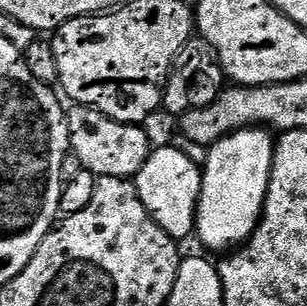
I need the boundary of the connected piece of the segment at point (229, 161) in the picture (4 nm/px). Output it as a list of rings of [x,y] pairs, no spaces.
[[[244,128],[222,138],[206,151],[207,163],[204,161],[201,166],[203,187],[199,211],[195,213],[195,229],[197,238],[209,249],[230,251],[246,243],[259,229],[267,205],[267,191],[273,186],[271,165],[275,163],[276,143],[270,136],[263,128]]]

